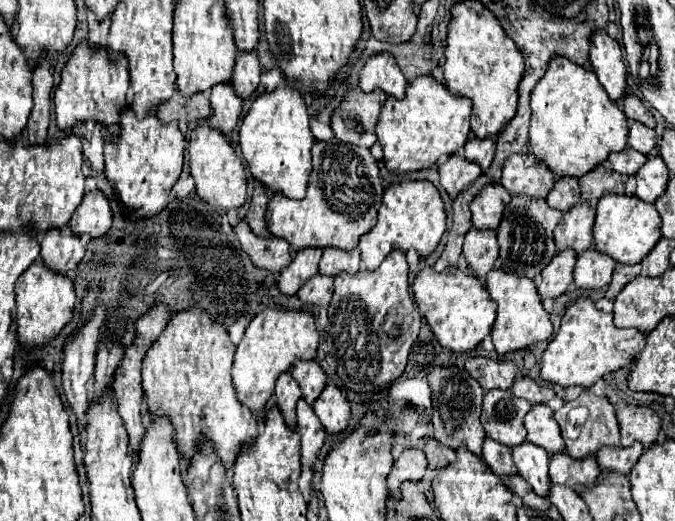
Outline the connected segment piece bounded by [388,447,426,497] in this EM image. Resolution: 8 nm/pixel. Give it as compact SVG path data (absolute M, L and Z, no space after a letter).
M404 449L398 461L392 465L392 471L388 475L388 489L394 497L400 497L400 483L410 479L410 481L420 481L426 473L426 455L422 449Z

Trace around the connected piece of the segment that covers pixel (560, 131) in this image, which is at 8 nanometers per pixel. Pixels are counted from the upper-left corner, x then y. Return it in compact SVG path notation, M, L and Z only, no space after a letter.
M554 55L548 63L544 77L532 91L530 107L530 151L560 177L582 177L606 161L610 151L626 147L628 117L624 111L606 95L592 69L584 69L562 55Z

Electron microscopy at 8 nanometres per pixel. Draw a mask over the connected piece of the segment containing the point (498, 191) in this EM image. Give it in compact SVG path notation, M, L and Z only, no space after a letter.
M488 183L470 203L472 209L472 223L480 229L496 229L504 207L510 203L510 193L500 183Z

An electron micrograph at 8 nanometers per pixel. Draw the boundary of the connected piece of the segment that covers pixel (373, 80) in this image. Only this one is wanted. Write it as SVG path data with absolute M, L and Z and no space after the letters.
M376 53L360 69L360 89L362 91L382 89L388 95L400 99L406 89L406 79L392 55Z

